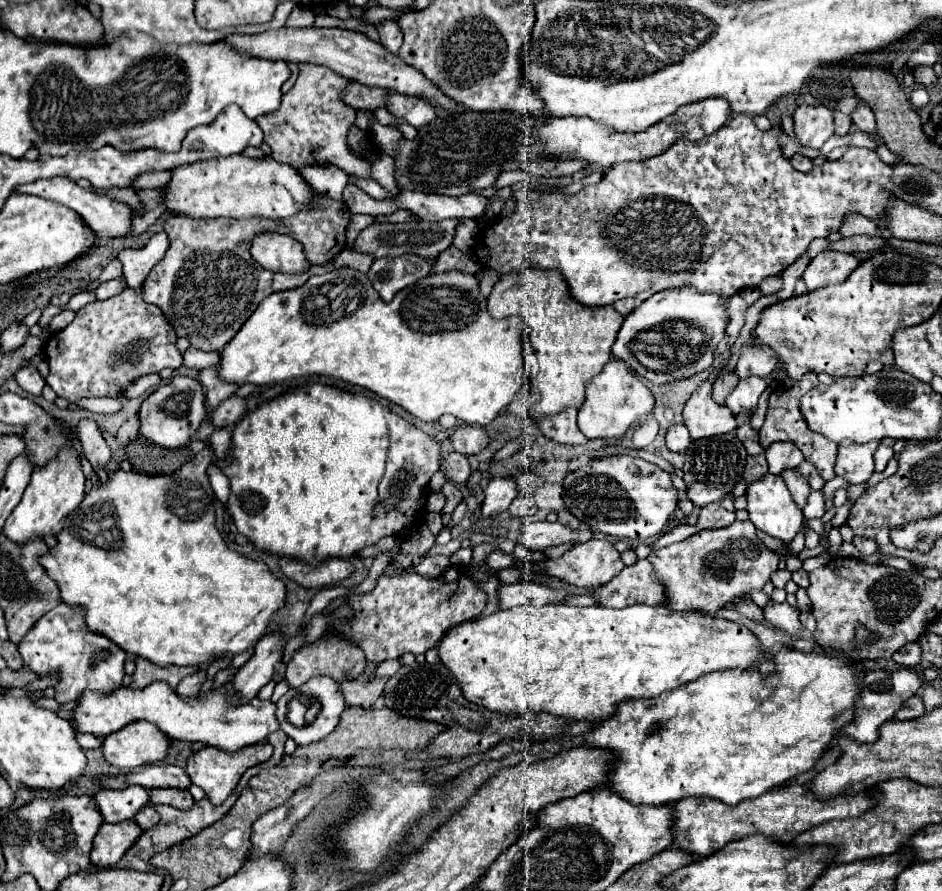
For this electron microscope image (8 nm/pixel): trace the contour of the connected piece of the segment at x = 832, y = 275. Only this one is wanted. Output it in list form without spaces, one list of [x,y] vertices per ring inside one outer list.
[[[821,252],[817,258],[813,258],[803,272],[803,282],[805,282],[805,292],[823,288],[827,284],[839,284],[847,280],[847,276],[859,266],[859,260],[853,254],[843,254],[843,252]]]

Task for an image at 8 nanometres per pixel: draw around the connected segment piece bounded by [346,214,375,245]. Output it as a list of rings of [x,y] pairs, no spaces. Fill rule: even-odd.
[[[357,214],[352,215],[350,221],[351,222],[349,223],[346,231],[346,240],[348,245],[353,244],[359,233],[371,225],[375,221],[375,218],[369,215]]]

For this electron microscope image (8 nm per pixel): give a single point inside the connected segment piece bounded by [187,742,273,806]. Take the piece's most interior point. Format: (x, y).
(217, 771)

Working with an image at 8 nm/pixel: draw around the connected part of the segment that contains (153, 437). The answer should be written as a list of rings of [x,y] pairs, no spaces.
[[[175,376],[169,384],[159,386],[153,394],[149,394],[139,410],[141,428],[139,432],[153,444],[163,448],[181,448],[187,446],[191,434],[201,426],[205,420],[205,392],[199,380],[189,376]]]

